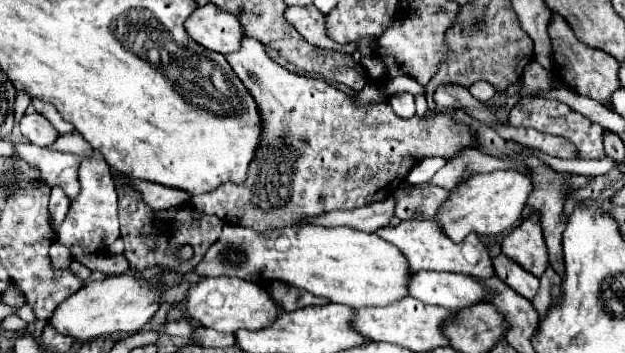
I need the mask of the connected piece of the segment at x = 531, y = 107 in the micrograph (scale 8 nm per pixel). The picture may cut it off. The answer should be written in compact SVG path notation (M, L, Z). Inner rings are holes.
M530 97L530 99L520 99L520 103L510 111L508 123L514 127L534 127L542 133L556 133L568 141L572 141L578 147L578 157L582 159L602 159L606 157L604 153L604 143L602 143L602 127L598 123L592 123L588 117L572 111L568 105L552 99L542 99L542 97Z

